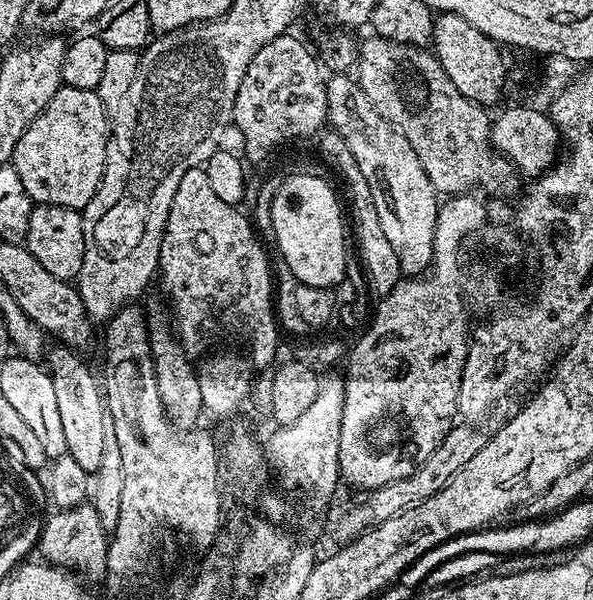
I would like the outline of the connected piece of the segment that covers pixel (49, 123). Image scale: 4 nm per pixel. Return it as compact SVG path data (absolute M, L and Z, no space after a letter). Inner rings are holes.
M61 86L50 102L26 126L10 161L33 205L53 204L83 210L94 198L106 166L110 110L96 89Z

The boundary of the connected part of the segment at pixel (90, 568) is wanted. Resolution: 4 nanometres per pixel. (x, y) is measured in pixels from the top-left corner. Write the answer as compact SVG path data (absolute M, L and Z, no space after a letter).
M81 502L53 513L53 516L48 521L45 519L42 524L38 545L39 554L41 552L44 555L41 557L47 563L55 564L57 568L66 568L79 574L85 581L105 579L108 576L110 533L102 526L96 507L90 502Z

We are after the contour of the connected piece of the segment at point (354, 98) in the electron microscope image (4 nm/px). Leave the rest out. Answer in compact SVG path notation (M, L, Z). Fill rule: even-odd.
M332 74L326 81L328 124L346 142L350 154L354 154L354 162L358 162L358 170L362 170L362 178L366 178L366 186L370 186L378 223L394 249L401 273L408 278L425 275L431 269L434 254L438 193L430 178L426 178L414 146L370 106L370 98L366 98L359 83L348 74Z

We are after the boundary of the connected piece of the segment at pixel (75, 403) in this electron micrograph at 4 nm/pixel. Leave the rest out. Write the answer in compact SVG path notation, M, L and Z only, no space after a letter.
M56 346L46 356L46 367L54 382L54 395L58 401L58 411L62 430L66 437L66 453L82 466L89 474L95 474L102 463L102 449L106 430L102 422L106 418L104 393L101 381L84 365L79 351L67 346Z

